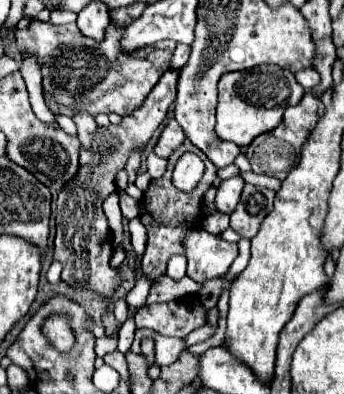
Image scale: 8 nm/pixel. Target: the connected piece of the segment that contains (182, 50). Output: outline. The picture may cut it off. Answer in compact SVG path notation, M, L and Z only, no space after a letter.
M177 44L175 52L173 52L173 58L171 58L171 68L183 68L183 64L187 64L189 60L189 54L191 54L191 48L187 44Z

